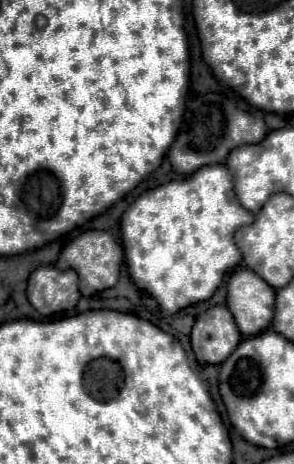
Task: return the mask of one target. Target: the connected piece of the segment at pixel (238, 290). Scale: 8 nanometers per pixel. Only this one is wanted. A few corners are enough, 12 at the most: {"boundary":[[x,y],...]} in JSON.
{"boundary":[[244,266],[226,304],[244,336],[270,326],[276,290]]}

